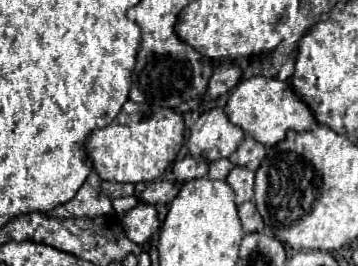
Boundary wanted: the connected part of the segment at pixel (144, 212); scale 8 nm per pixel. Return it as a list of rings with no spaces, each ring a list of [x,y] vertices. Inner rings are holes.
[[[150,204],[134,206],[130,212],[126,212],[122,216],[122,224],[124,224],[126,236],[130,240],[134,240],[136,244],[144,244],[160,228],[158,214],[156,214],[154,206],[150,206]]]

